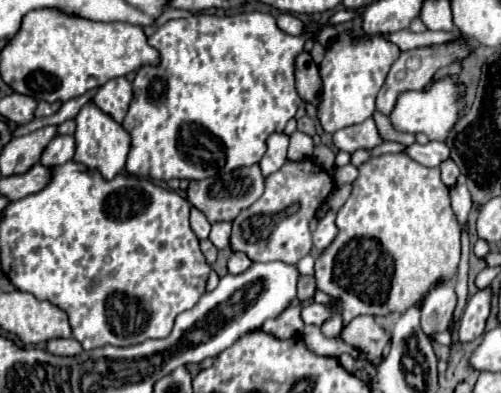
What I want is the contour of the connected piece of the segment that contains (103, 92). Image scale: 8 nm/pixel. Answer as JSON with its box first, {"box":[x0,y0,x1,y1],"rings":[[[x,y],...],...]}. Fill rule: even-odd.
{"box":[93,77,133,123],"rings":[[[115,77],[99,87],[93,101],[99,109],[103,109],[107,115],[111,115],[117,123],[123,121],[129,103],[133,99],[133,87],[127,81],[127,77]]]}

